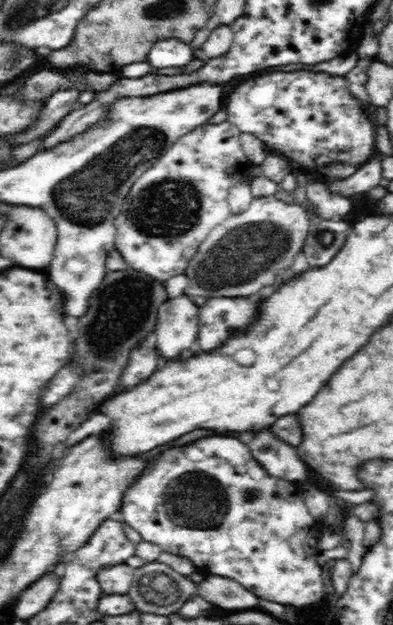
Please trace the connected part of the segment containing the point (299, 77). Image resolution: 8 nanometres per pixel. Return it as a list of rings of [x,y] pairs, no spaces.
[[[291,71],[291,72],[274,72],[272,76],[262,76],[262,78],[250,78],[246,80],[244,84],[239,84],[238,88],[234,88],[234,92],[230,94],[228,98],[228,104],[226,104],[226,112],[228,114],[227,120],[234,123],[240,129],[240,132],[250,132],[250,134],[255,134],[268,148],[269,152],[274,152],[276,155],[280,155],[288,162],[291,159],[298,162],[303,168],[302,171],[307,171],[312,175],[316,174],[318,169],[323,166],[329,165],[330,163],[346,163],[350,165],[360,166],[366,163],[373,155],[372,150],[375,148],[375,126],[367,117],[364,110],[362,110],[362,105],[358,98],[354,98],[347,87],[347,82],[344,76],[330,75],[323,71]]]

